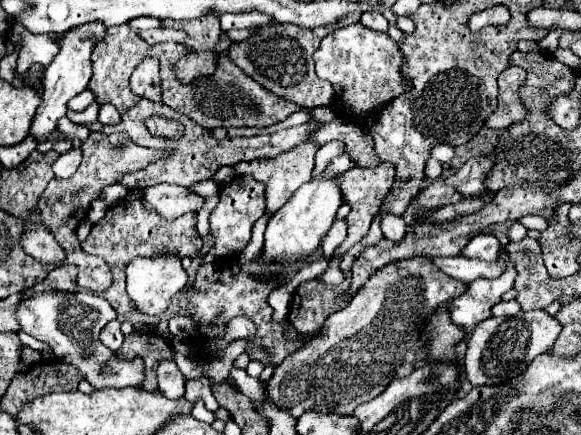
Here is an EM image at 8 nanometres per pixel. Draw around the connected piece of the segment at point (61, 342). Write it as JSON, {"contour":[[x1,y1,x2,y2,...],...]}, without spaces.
{"contour":[[44,292,36,294,30,300,24,300,16,318,22,324,22,330,34,336,36,340,50,346,54,356,64,364,72,364,80,370,84,380,92,384,92,388,140,388,144,382,144,362,140,358,126,360,120,358,114,350,106,348,98,338,102,328,116,318,114,308,108,300,94,296,90,292,76,294,60,294,60,292]]}

